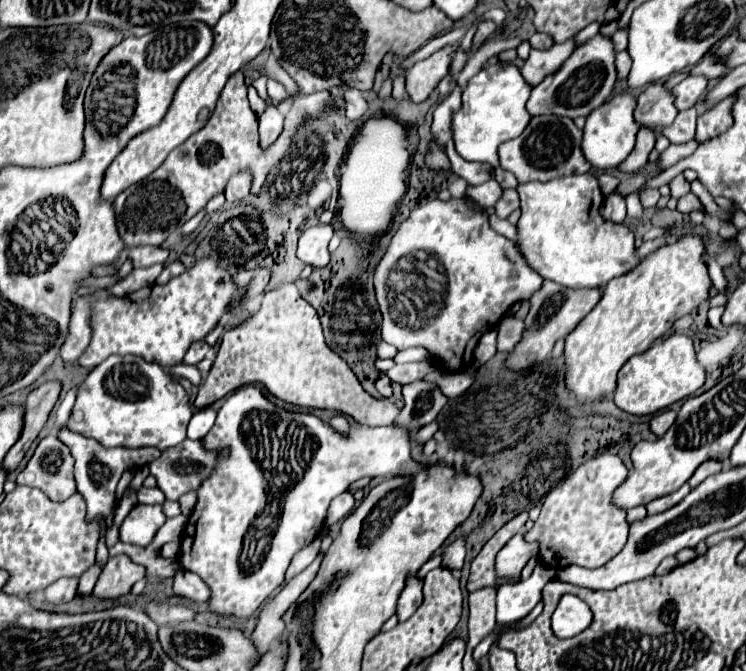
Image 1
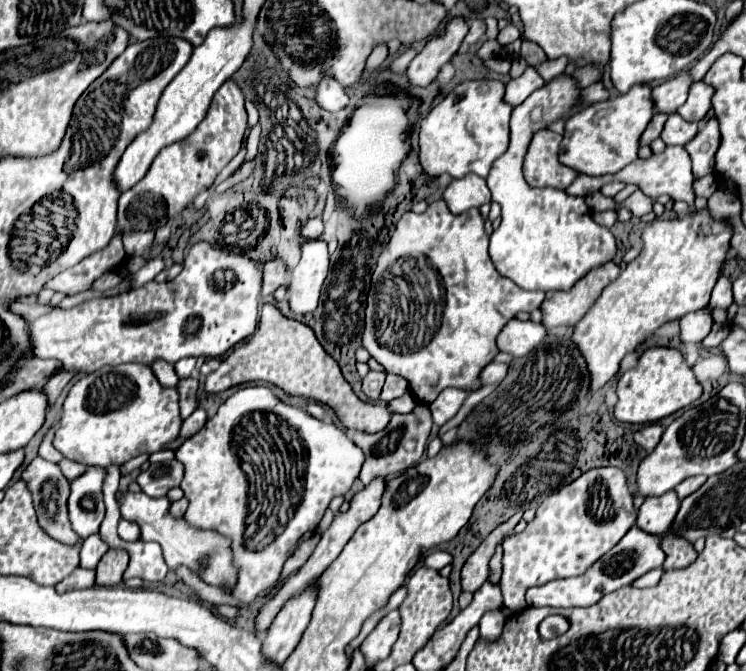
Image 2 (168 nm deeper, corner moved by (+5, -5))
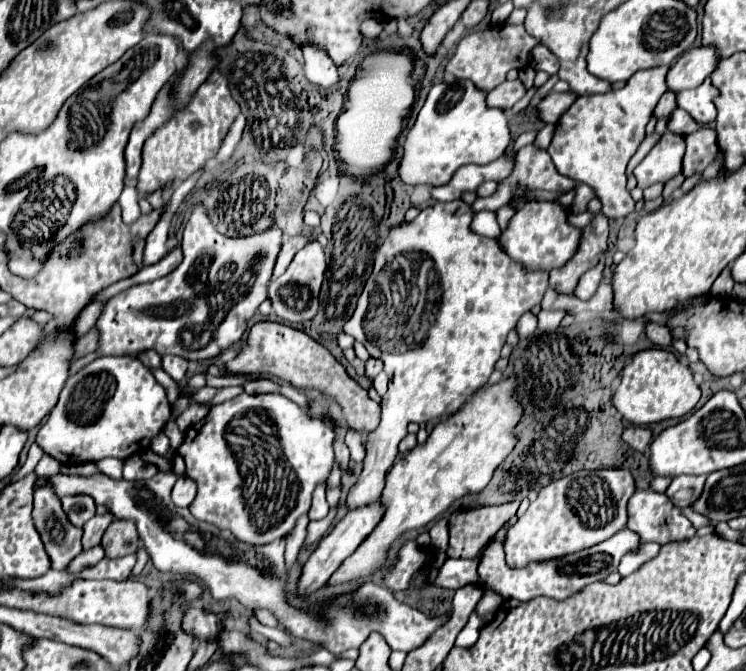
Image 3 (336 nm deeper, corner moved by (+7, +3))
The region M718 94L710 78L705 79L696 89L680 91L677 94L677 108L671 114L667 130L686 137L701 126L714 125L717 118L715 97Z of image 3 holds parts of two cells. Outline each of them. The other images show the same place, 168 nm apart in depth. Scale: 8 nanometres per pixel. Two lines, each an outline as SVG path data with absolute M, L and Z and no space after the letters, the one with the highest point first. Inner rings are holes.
M707 78L696 89L680 91L677 94L677 108L687 111L696 124L714 125L717 118L715 97L718 94L718 89L712 85L710 78Z
M676 108L671 114L671 119L667 123L667 130L670 130L671 133L676 133L681 137L686 137L691 135L695 131L700 129L701 125L696 124L696 121L693 121L693 117L684 111L684 109Z

